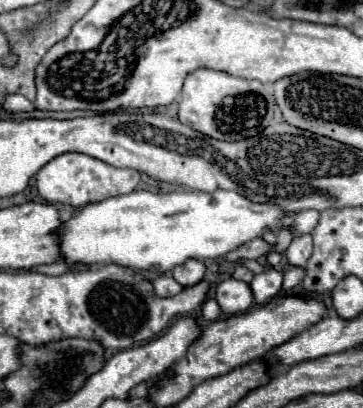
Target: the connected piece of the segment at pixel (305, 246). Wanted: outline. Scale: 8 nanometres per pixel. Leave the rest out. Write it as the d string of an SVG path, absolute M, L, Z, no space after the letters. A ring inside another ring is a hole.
M304 234L302 238L294 238L286 250L288 264L298 266L298 268L306 266L306 260L310 258L310 254L312 254L312 236L310 234Z

